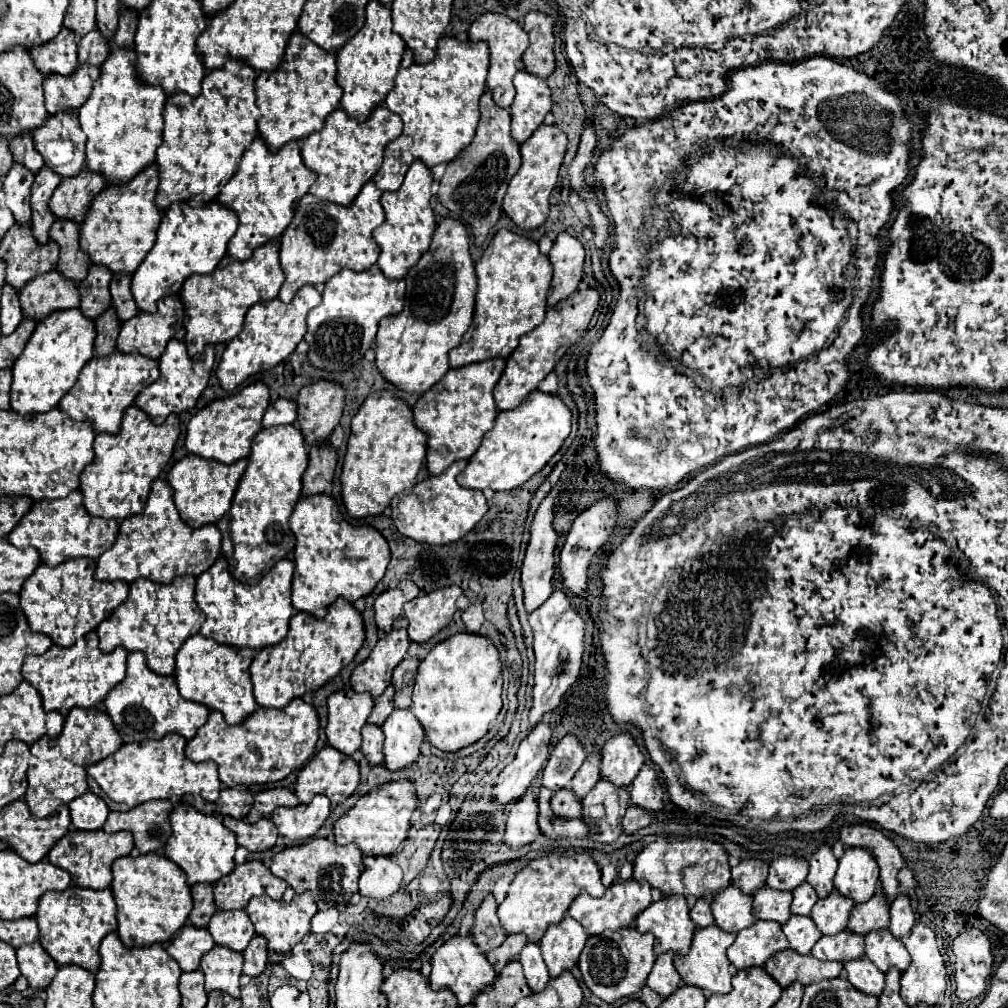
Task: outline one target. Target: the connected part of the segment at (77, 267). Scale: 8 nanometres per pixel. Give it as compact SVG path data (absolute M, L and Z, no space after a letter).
M56 220L50 228L50 238L60 246L58 272L78 284L82 278L86 278L86 272L90 268L88 256L80 250L78 224L70 220Z

